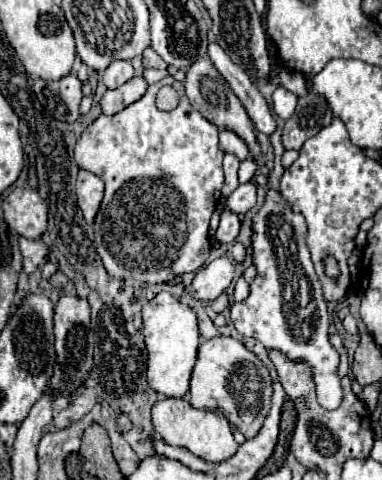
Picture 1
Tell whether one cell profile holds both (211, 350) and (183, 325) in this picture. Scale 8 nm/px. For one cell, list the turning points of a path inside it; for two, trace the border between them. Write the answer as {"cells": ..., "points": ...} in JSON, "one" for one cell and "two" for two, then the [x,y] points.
{"cells":"two","points":[[187,397],[190,388],[190,379],[192,376],[193,368],[195,367],[197,361],[198,347],[200,346],[201,340]]}

